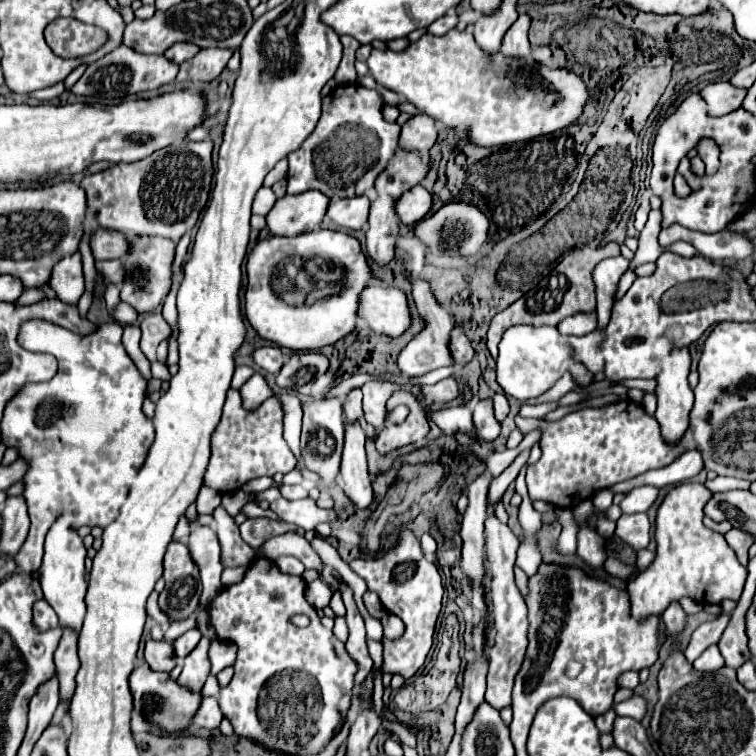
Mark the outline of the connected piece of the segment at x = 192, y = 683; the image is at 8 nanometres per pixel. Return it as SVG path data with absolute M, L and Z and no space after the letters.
M203 636L201 642L197 644L197 648L183 660L183 672L177 678L177 682L181 686L187 686L195 692L201 692L201 688L203 688L207 676L209 676L209 670L211 670L209 646L211 646L213 640L215 640L215 636L213 638Z

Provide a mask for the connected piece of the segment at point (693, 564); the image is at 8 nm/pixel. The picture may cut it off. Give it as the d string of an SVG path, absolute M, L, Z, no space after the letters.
M685 482L667 492L655 516L655 560L627 584L631 594L631 614L645 618L647 614L661 614L671 602L691 598L697 604L721 604L721 600L739 600L747 570L737 562L719 532L705 528L703 508L711 500L711 492L703 484Z

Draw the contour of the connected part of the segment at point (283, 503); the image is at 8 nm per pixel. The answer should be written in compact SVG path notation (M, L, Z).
M269 488L269 490L261 492L257 496L257 502L259 500L267 500L271 510L281 520L297 524L297 528L303 528L305 532L315 530L317 524L321 524L321 522L331 524L333 520L337 520L337 514L333 510L319 508L311 498L305 498L305 500L299 500L299 502L289 502L277 492L277 488Z

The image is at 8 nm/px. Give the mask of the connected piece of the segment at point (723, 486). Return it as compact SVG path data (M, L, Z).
M717 476L715 480L707 480L705 486L711 492L727 492L727 490L747 490L751 482L747 480L739 480L739 478L725 478L725 476Z

